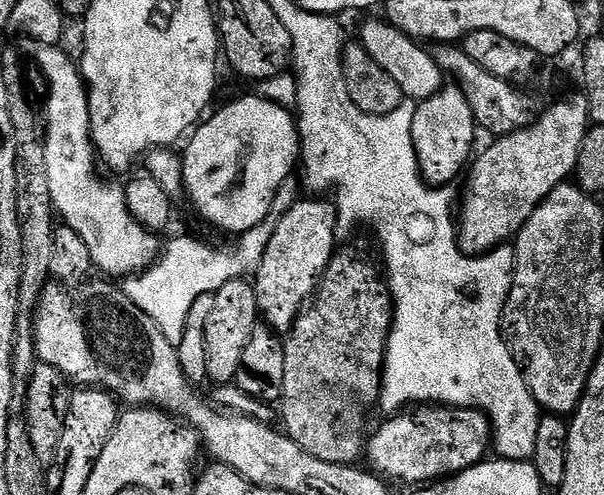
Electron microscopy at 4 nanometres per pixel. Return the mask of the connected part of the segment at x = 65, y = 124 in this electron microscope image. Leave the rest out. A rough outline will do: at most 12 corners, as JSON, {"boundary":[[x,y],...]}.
{"boundary":[[61,46],[29,48],[46,90],[57,218],[93,266],[129,277],[160,254],[121,186],[94,172],[88,89]]}

